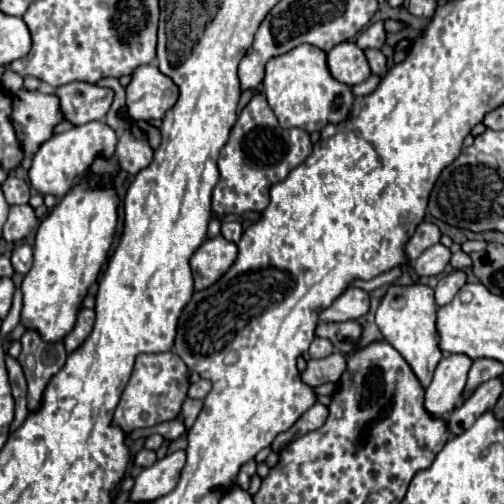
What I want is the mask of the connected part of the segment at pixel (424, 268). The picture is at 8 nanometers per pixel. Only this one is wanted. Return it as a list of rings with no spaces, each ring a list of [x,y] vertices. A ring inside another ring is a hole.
[[[441,243],[429,247],[413,265],[415,273],[421,277],[437,277],[443,273],[445,265],[451,259],[451,251],[447,247],[443,247]]]

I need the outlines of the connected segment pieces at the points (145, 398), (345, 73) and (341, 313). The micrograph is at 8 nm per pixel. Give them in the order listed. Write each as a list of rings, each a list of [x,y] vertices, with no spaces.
[[[151,353],[139,355],[135,361],[133,375],[121,395],[121,401],[115,411],[113,423],[125,431],[157,425],[163,421],[171,421],[177,417],[183,399],[187,397],[189,381],[187,381],[187,367],[177,353]]]
[[[345,41],[333,47],[327,53],[327,65],[331,75],[345,85],[363,83],[371,75],[365,53],[351,41]]]
[[[347,287],[325,311],[321,311],[321,321],[351,321],[359,319],[369,311],[369,293],[357,287]]]

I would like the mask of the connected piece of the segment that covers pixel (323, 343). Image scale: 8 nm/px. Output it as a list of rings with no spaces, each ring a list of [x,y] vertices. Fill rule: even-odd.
[[[315,337],[311,347],[309,347],[309,355],[313,359],[321,359],[321,357],[329,357],[333,353],[333,343],[329,343],[329,339],[321,339],[321,337]]]

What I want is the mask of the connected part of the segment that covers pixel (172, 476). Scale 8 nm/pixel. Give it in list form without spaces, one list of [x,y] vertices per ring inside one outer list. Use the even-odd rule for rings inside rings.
[[[173,451],[165,455],[163,459],[155,461],[151,467],[143,469],[133,485],[131,499],[133,501],[153,501],[157,497],[167,495],[177,487],[177,479],[181,477],[181,471],[185,467],[185,451]]]

